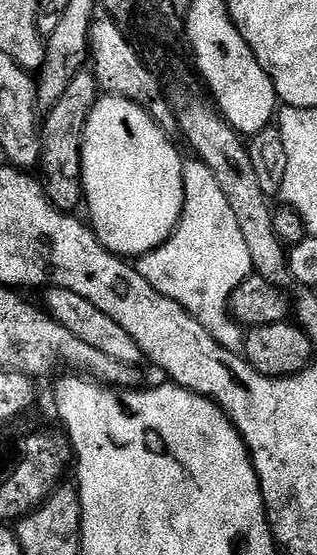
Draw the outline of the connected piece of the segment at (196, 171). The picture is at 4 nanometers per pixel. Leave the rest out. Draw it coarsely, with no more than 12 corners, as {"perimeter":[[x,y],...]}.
{"perimeter":[[181,168],[183,213],[137,271],[228,349],[249,250],[213,174]]}

